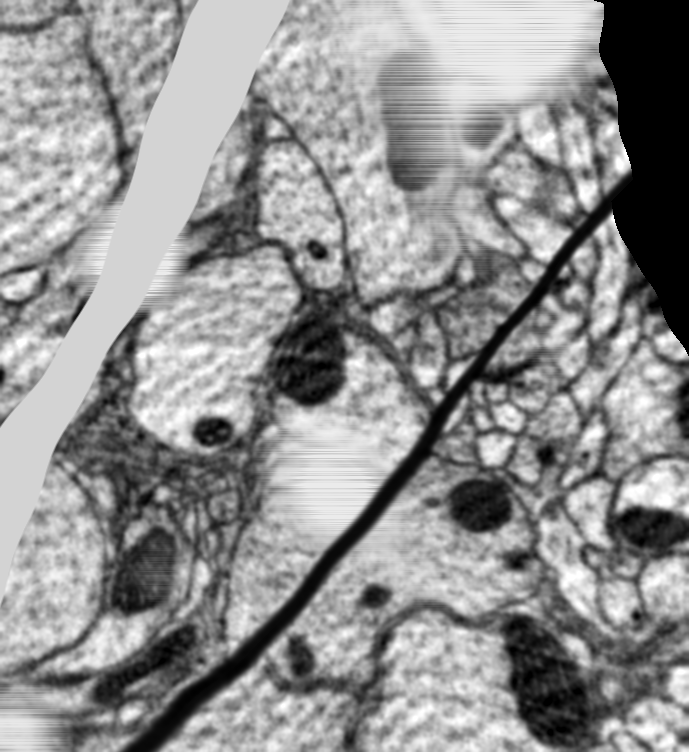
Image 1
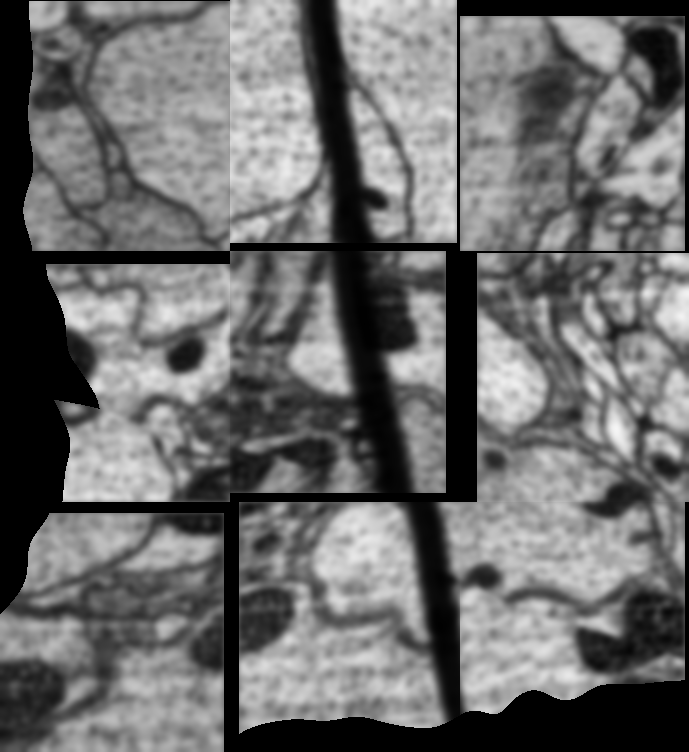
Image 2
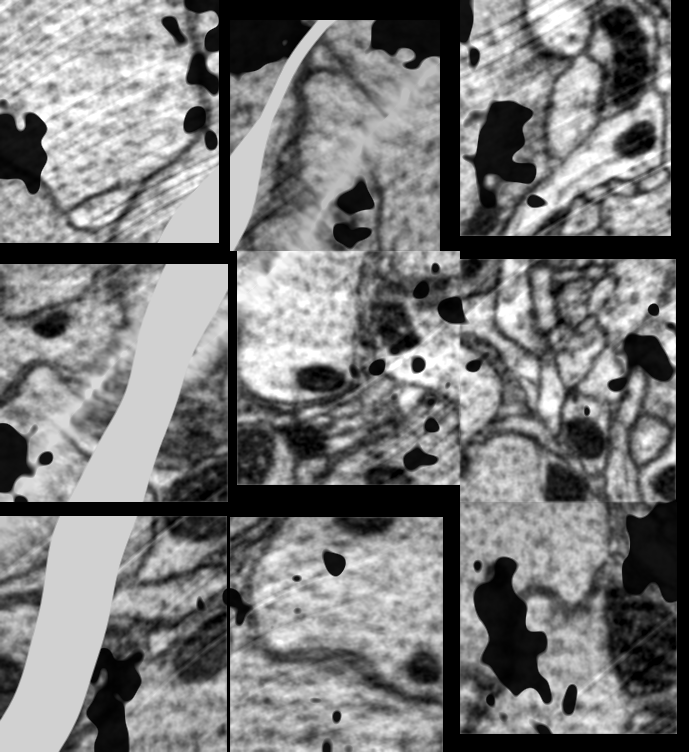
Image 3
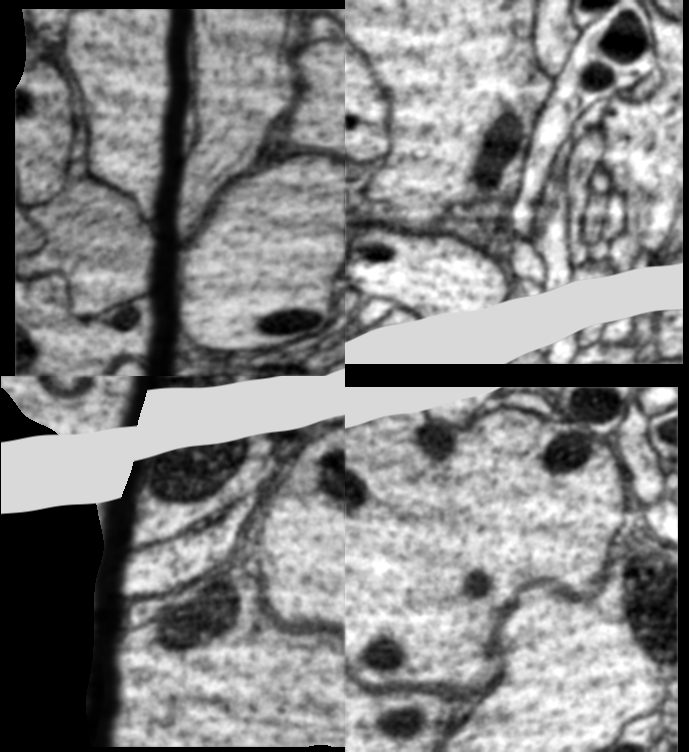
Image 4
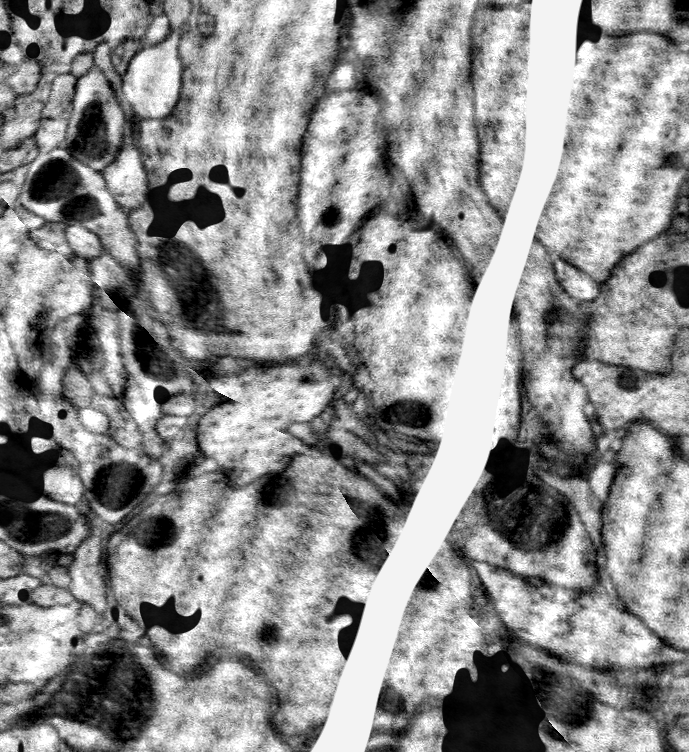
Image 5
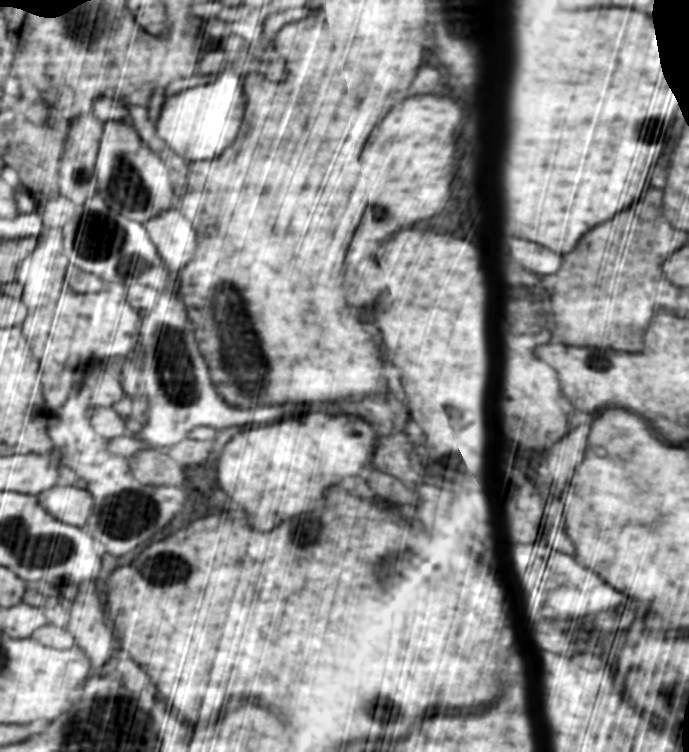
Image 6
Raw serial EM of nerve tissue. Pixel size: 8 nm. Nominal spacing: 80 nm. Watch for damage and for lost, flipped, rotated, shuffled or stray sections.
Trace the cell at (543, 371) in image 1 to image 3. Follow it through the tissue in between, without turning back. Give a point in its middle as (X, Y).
(572, 364)

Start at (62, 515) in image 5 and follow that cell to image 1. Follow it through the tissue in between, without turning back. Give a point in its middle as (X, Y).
(670, 504)

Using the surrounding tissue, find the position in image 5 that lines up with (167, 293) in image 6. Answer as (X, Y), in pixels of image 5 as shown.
(112, 239)

